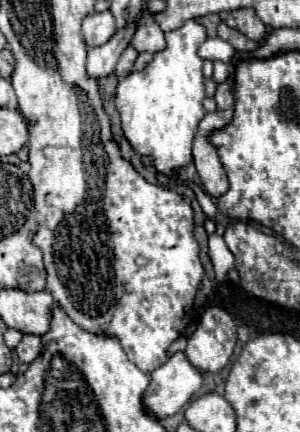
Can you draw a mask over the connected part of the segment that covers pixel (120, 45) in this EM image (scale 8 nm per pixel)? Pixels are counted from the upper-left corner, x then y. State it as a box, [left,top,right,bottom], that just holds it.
[86,26,136,80]

